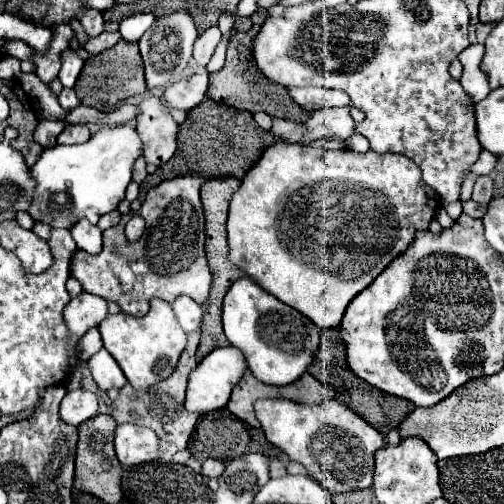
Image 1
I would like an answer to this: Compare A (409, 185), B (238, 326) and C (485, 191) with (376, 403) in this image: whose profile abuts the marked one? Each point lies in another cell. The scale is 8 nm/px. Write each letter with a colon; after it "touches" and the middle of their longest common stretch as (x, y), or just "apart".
A: touches (329, 329)
B: touches (317, 350)
C: apart

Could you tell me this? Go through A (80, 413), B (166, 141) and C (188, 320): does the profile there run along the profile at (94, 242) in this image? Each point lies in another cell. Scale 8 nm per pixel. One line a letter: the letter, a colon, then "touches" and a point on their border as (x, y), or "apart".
A: apart
B: apart
C: apart

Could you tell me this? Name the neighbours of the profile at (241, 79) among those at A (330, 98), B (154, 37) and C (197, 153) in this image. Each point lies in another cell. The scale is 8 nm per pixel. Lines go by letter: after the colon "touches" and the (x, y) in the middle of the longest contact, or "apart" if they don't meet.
A: touches (297, 103)
B: apart
C: touches (229, 105)

